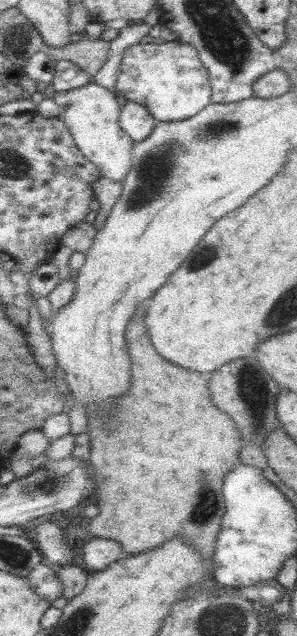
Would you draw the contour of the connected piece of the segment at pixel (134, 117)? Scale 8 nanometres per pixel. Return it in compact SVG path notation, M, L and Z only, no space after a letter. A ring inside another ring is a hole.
M127 100L121 107L118 122L133 142L143 141L149 137L157 123L144 105L131 100Z

